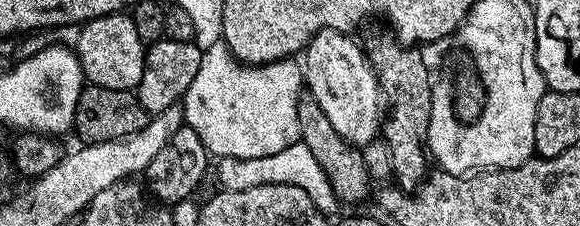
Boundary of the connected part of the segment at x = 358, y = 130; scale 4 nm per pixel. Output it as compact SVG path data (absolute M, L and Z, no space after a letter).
M322 31L314 35L312 41L305 46L303 52L303 83L308 94L313 96L319 109L331 121L335 133L354 145L364 145L378 138L383 127L383 96L381 87L373 72L373 66L369 63L360 42L353 40L352 34L343 31Z

